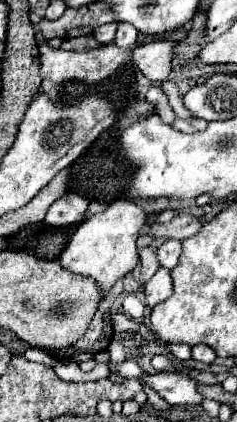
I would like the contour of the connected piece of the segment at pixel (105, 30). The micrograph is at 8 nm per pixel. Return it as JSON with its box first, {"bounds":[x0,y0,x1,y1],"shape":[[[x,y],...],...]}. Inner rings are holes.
{"bounds":[92,22,116,44],"shape":[[[110,22],[110,24],[102,24],[102,26],[98,26],[94,32],[92,32],[92,36],[100,42],[100,44],[110,44],[112,40],[114,40],[114,34],[116,34],[116,22]]]}

